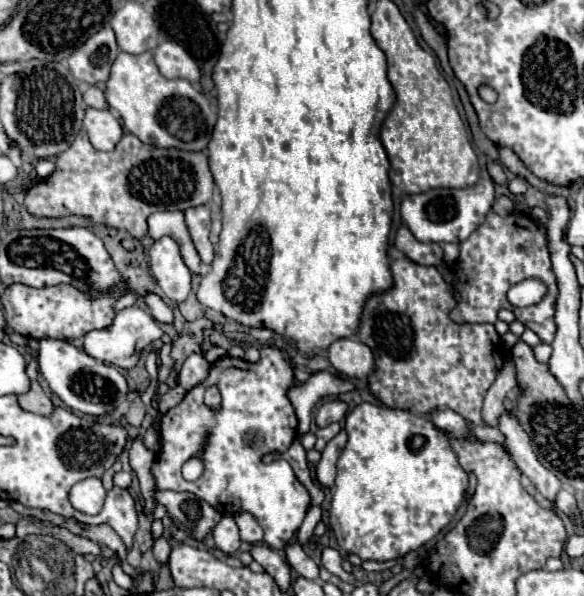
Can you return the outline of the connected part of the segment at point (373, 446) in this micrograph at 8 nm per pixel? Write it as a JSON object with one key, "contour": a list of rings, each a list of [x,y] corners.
{"contour":[[[358,404],[348,416],[346,416],[346,424],[344,430],[348,432],[348,442],[340,454],[338,460],[338,474],[336,474],[336,486],[334,486],[334,496],[332,496],[332,506],[330,506],[330,528],[334,530],[334,536],[338,540],[338,544],[352,554],[358,554],[362,560],[376,560],[376,562],[388,562],[388,560],[398,560],[404,558],[408,552],[418,550],[420,546],[424,546],[426,542],[430,542],[432,538],[436,538],[440,534],[440,530],[444,526],[450,524],[450,520],[454,518],[456,510],[460,508],[464,494],[468,490],[468,474],[462,470],[462,466],[458,464],[458,458],[450,446],[450,440],[444,432],[440,432],[440,428],[434,426],[434,422],[428,416],[418,416],[412,414],[408,410],[394,410],[394,408],[384,408],[380,404]]]}

